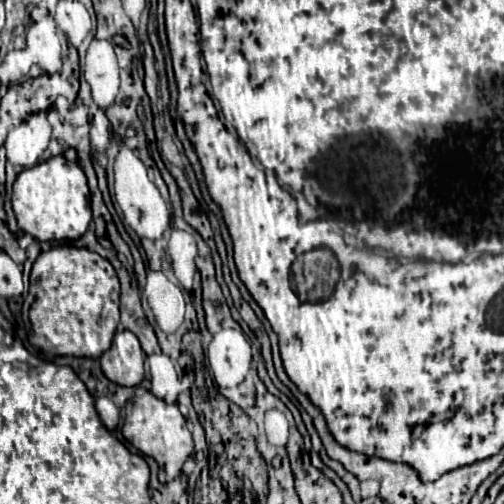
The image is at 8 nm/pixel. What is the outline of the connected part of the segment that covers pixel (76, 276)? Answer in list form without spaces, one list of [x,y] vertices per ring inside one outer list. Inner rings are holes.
[[[58,245],[46,253],[40,253],[32,265],[30,273],[30,293],[22,307],[22,319],[32,347],[52,353],[52,355],[72,355],[100,359],[104,351],[110,349],[116,327],[120,323],[120,281],[114,267],[102,259],[98,253],[88,249]]]

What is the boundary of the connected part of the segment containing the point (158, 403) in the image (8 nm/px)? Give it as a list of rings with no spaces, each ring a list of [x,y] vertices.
[[[142,391],[126,403],[126,421],[122,427],[122,435],[140,453],[152,457],[158,463],[160,483],[170,483],[172,479],[176,479],[182,473],[182,465],[186,463],[186,459],[192,457],[194,453],[192,433],[188,431],[186,419],[178,411],[178,407],[164,403],[162,399],[154,397],[150,391]]]

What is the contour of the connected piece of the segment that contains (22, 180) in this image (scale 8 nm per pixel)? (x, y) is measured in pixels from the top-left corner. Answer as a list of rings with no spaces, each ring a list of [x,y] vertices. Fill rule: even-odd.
[[[56,155],[44,163],[24,169],[14,181],[12,209],[18,219],[18,227],[34,239],[74,241],[86,233],[92,219],[86,175],[80,165],[68,163],[62,155]]]

